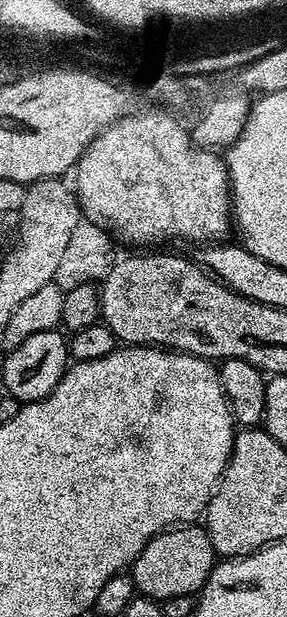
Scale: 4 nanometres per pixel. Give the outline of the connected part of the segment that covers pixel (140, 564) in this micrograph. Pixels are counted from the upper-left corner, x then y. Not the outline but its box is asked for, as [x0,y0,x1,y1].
[131,524,215,600]

